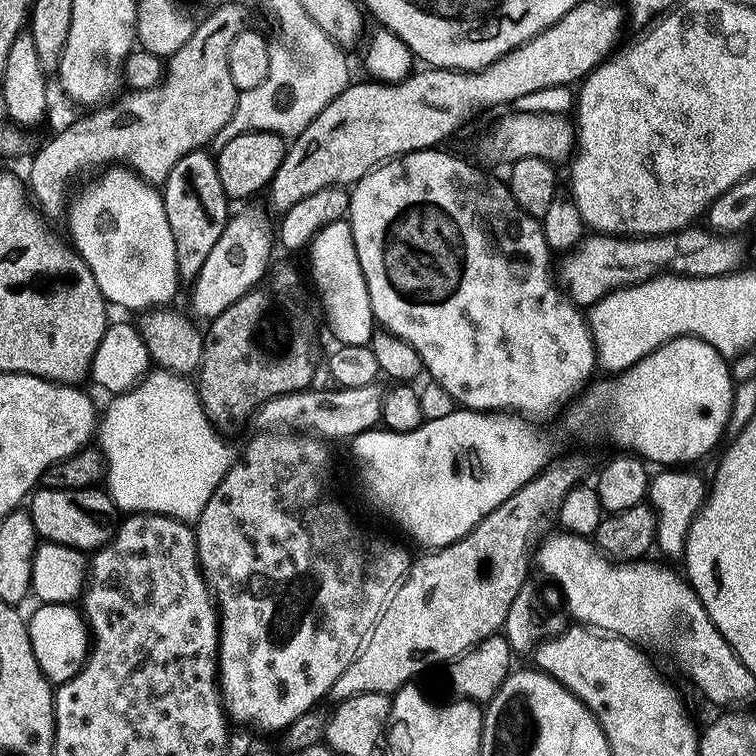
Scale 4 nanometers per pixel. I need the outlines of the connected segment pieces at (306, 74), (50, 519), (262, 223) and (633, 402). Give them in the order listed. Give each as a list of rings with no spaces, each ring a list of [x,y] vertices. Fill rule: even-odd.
[[[335,44],[333,48],[271,48],[270,74],[266,74],[266,82],[262,86],[254,86],[254,90],[246,90],[239,93],[236,102],[236,115],[226,122],[218,134],[214,134],[211,147],[218,150],[226,146],[238,134],[243,132],[276,132],[285,138],[294,138],[327,106],[343,88],[347,88],[350,83],[348,77],[348,64],[344,61],[345,49],[341,45]]]
[[[42,486],[31,493],[28,511],[41,539],[53,544],[69,545],[83,552],[92,552],[107,544],[118,527],[118,510],[115,504],[105,491],[98,488],[82,491],[63,488],[55,491]]]
[[[248,208],[237,216],[235,213],[222,230],[218,242],[214,242],[214,250],[210,250],[202,270],[196,275],[195,280],[191,281],[193,312],[191,315],[197,321],[210,322],[215,316],[222,314],[222,310],[234,306],[238,298],[253,291],[268,268],[272,244],[274,248],[273,221],[271,224],[256,208]]]
[[[696,336],[667,340],[625,372],[617,372],[604,379],[608,380],[597,379],[589,383],[579,399],[567,409],[568,424],[574,431],[597,428],[620,447],[617,449],[627,450],[653,465],[658,464],[656,466],[688,466],[691,460],[703,461],[708,456],[707,452],[716,443],[721,443],[731,412],[734,381],[729,361],[704,340]]]

